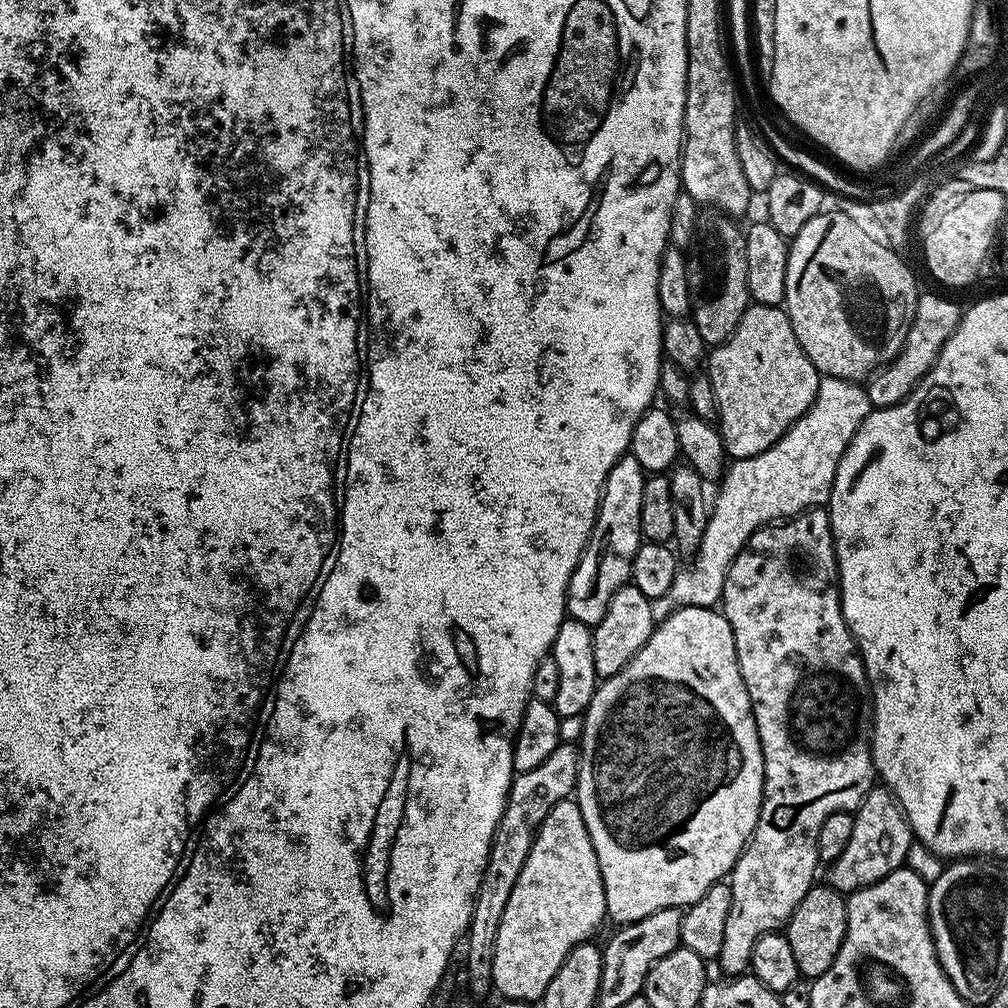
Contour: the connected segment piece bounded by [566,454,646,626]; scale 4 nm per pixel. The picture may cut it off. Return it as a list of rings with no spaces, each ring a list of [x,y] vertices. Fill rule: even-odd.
[[[625,454],[610,470],[600,496],[600,509],[590,538],[584,547],[582,558],[568,583],[567,615],[589,626],[602,622],[608,603],[614,594],[632,578],[634,554],[642,543],[640,515],[642,514],[642,490],[646,473],[644,467],[630,454]]]

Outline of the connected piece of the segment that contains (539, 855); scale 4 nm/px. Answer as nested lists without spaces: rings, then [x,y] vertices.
[[[565,802],[554,806],[550,814],[542,822],[542,826],[536,832],[534,842],[530,846],[530,854],[526,854],[526,866],[522,866],[522,874],[518,874],[518,882],[514,890],[510,890],[510,902],[506,902],[506,911],[502,914],[502,926],[498,926],[498,942],[494,946],[494,970],[492,971],[492,987],[498,990],[504,998],[533,998],[539,997],[543,989],[548,987],[548,981],[554,978],[557,968],[562,966],[564,956],[570,954],[574,946],[581,942],[588,942],[593,939],[596,932],[596,924],[605,923],[606,909],[604,907],[604,883],[602,882],[602,870],[596,868],[596,855],[594,846],[588,842],[588,831],[586,822],[580,820],[580,807],[574,802]]]

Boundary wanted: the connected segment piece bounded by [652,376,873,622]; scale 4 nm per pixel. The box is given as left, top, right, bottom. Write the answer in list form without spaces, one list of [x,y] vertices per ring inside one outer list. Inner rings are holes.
[[[833,376],[823,377],[810,410],[806,410],[806,414],[802,414],[802,418],[798,418],[798,422],[794,422],[794,426],[790,426],[790,430],[786,430],[786,434],[782,434],[782,438],[778,438],[778,442],[770,446],[770,450],[762,450],[762,454],[750,458],[732,460],[719,481],[720,493],[717,494],[716,500],[714,496],[711,501],[706,534],[702,534],[700,550],[691,557],[689,564],[692,565],[689,568],[681,567],[677,571],[674,586],[670,586],[670,590],[666,590],[662,598],[652,601],[653,621],[665,620],[671,612],[677,612],[690,606],[711,608],[719,605],[724,595],[726,574],[734,558],[747,546],[748,539],[754,535],[757,528],[799,516],[800,513],[807,512],[809,508],[827,505],[832,493],[832,483],[838,470],[838,462],[846,446],[850,446],[858,426],[862,426],[862,422],[872,409],[868,389],[863,383]]]

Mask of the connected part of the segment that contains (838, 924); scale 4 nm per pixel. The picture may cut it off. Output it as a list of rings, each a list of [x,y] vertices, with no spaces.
[[[814,886],[808,891],[806,898],[798,902],[786,925],[786,935],[790,942],[790,951],[794,954],[794,962],[798,962],[801,977],[815,978],[830,970],[846,934],[847,917],[845,897],[834,888]]]

